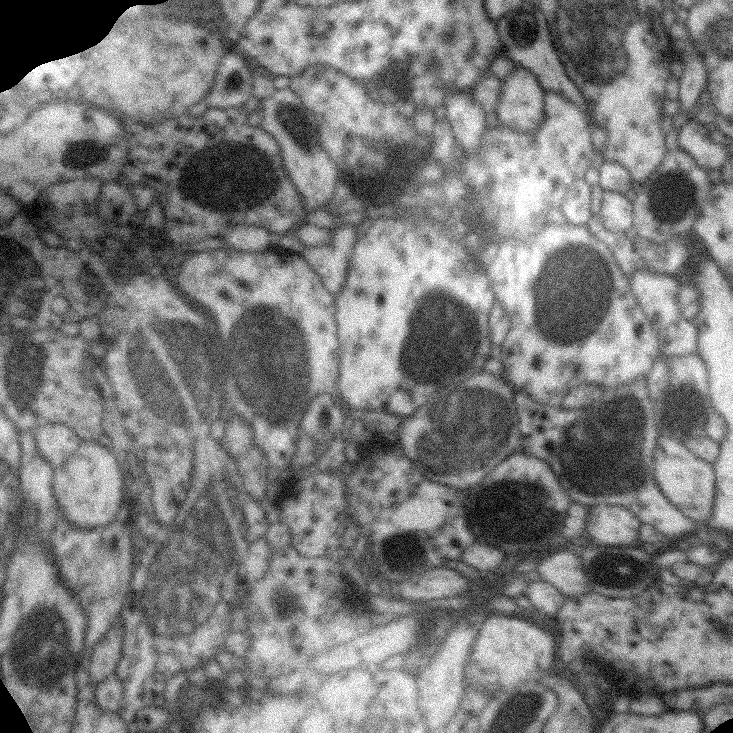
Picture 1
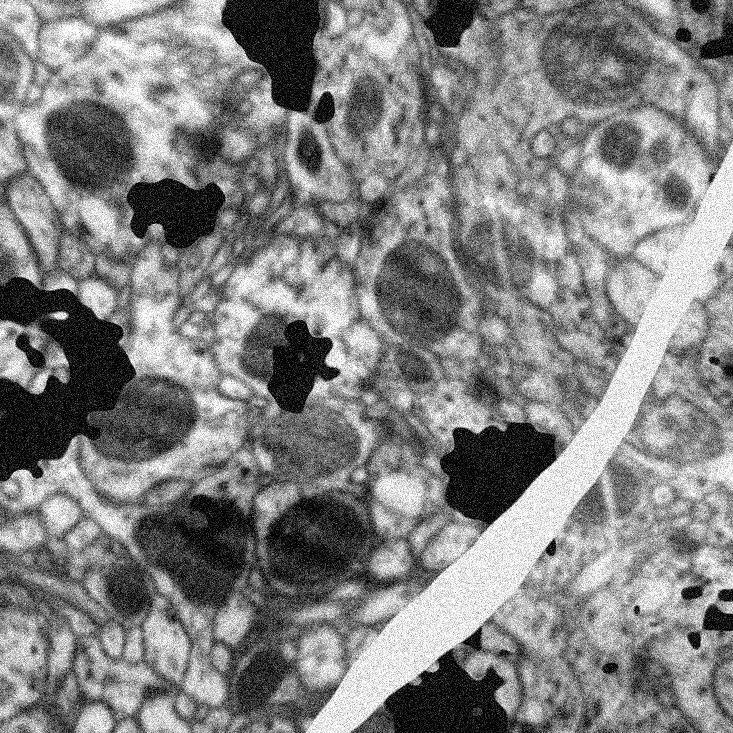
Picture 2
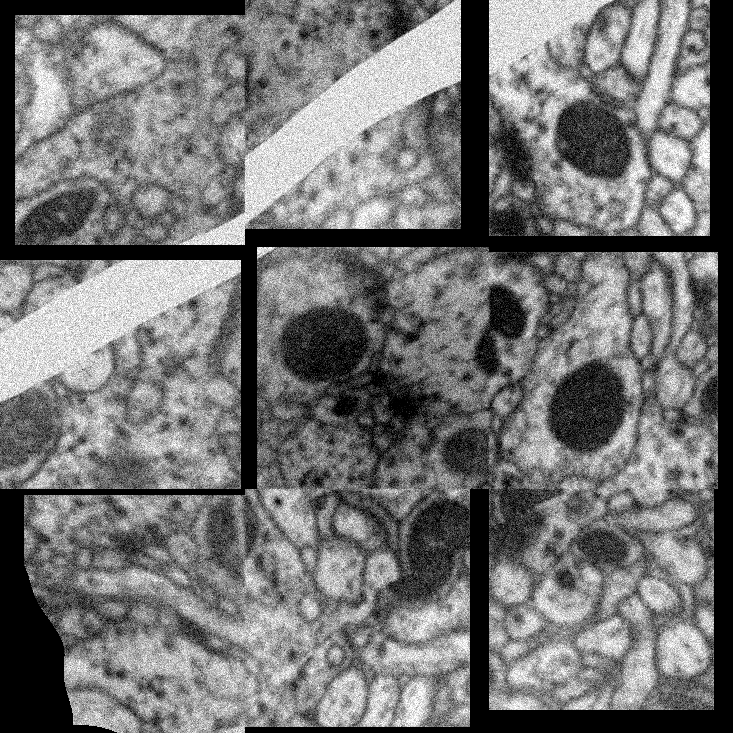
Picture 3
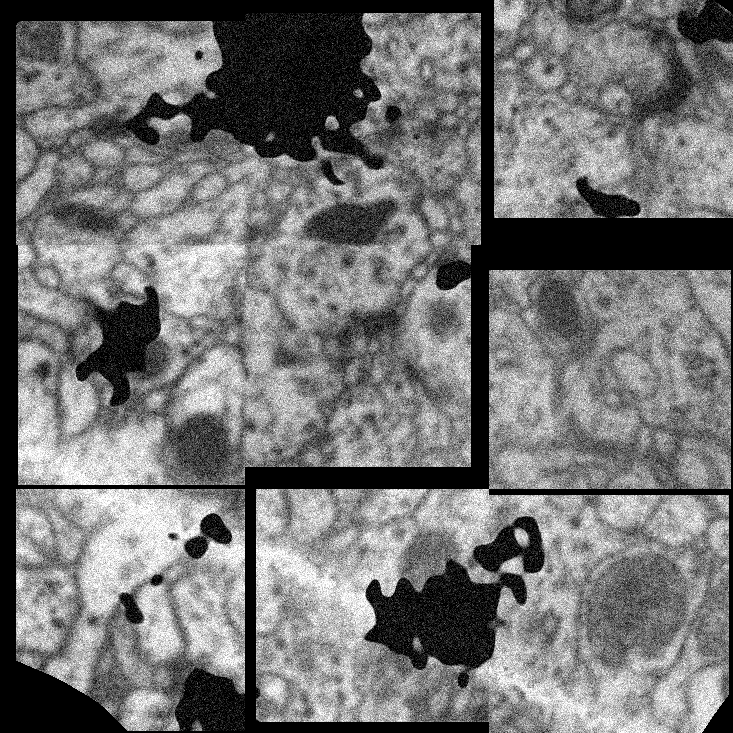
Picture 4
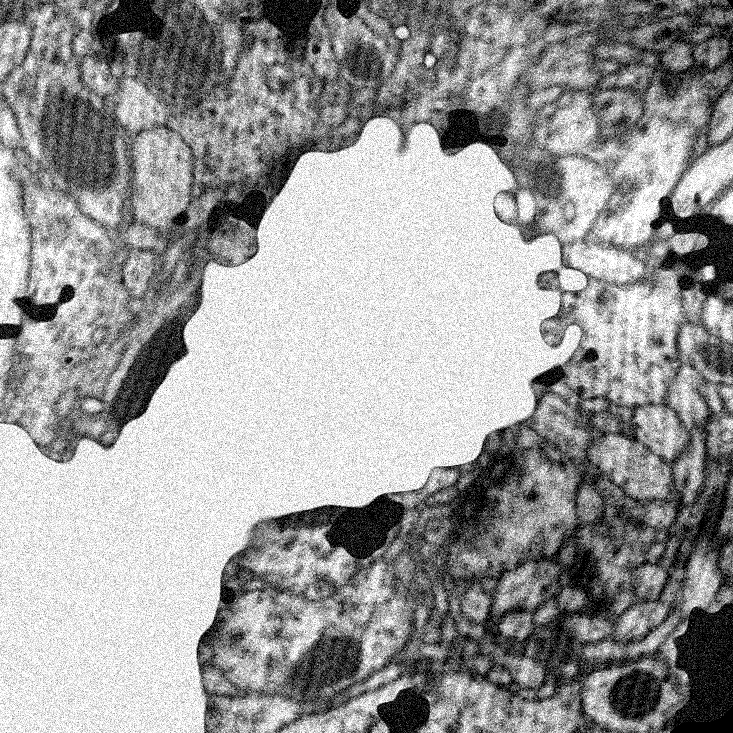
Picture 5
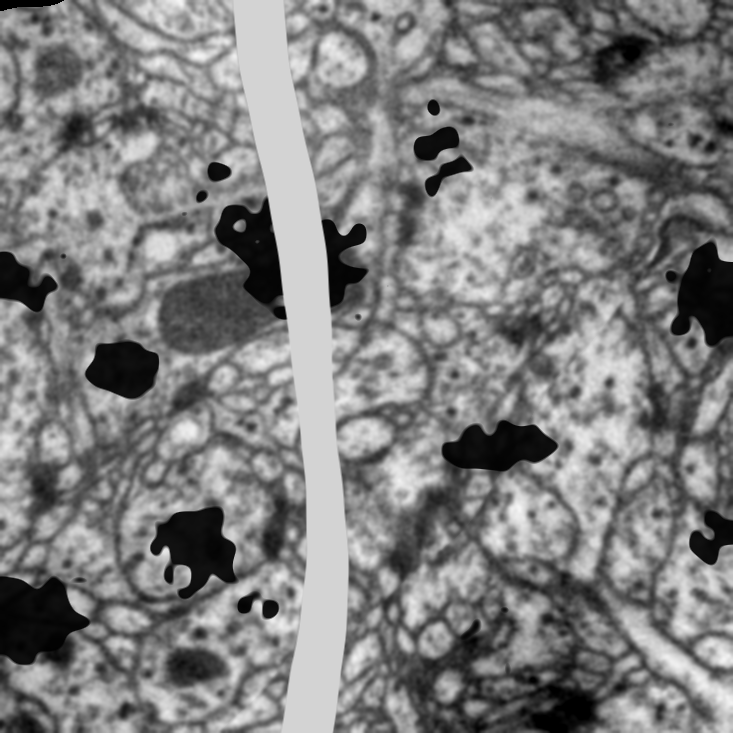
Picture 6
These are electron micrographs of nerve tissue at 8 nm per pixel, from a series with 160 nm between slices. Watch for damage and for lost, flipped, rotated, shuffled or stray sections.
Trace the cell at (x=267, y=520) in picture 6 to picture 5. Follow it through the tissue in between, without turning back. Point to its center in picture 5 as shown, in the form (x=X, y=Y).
(x=614, y=342)

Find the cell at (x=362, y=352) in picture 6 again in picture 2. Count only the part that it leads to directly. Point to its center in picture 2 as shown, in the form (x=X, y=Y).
(x=319, y=440)

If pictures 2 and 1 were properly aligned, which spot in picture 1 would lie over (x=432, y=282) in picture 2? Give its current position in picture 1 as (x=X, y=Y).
(x=250, y=363)

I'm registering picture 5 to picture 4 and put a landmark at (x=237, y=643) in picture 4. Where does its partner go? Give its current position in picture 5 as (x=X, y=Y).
(x=622, y=159)

